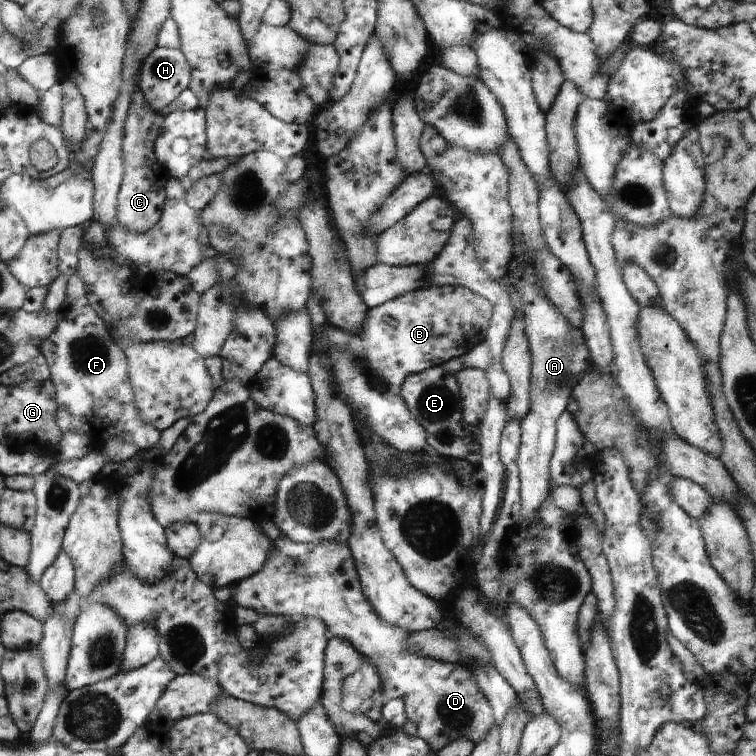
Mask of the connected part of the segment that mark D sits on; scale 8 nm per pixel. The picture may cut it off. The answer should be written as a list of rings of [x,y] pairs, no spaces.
[[[285,535],[278,536],[273,545],[273,552],[265,568],[235,585],[234,601],[239,607],[245,607],[258,615],[276,615],[284,619],[294,616],[315,617],[325,623],[328,633],[333,637],[348,640],[377,669],[382,682],[382,692],[390,699],[400,698],[405,703],[406,717],[414,722],[417,735],[424,740],[434,752],[440,751],[450,742],[467,739],[472,743],[480,741],[495,722],[492,706],[481,694],[476,679],[464,664],[450,663],[439,659],[424,657],[407,647],[409,634],[402,628],[393,626],[377,614],[361,590],[361,580],[357,572],[356,560],[346,543],[311,543],[293,542]]]

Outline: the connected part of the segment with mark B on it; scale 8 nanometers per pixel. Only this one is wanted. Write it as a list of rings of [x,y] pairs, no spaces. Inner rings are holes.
[[[428,284],[384,305],[369,308],[358,331],[346,331],[330,324],[330,327],[326,327],[317,336],[317,346],[322,346],[325,354],[332,359],[338,397],[349,404],[354,421],[359,421],[360,425],[396,451],[420,454],[428,449],[428,432],[424,432],[425,428],[413,418],[412,412],[405,406],[401,386],[410,375],[441,366],[455,357],[462,357],[484,343],[492,317],[492,304],[473,291],[451,285],[442,287]]]

